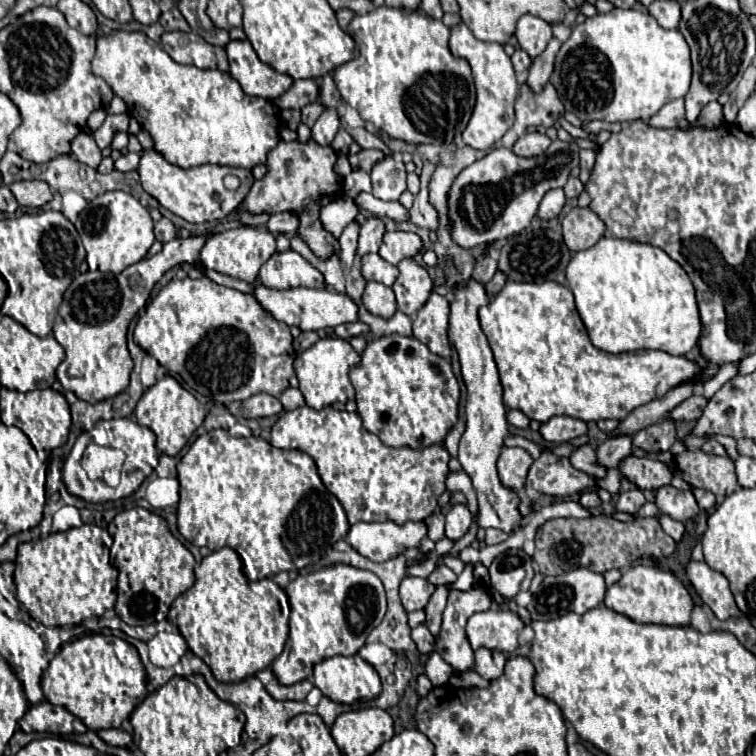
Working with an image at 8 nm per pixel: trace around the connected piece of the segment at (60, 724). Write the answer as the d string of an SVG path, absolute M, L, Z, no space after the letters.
M41 702L35 706L29 706L25 716L19 720L19 726L23 732L49 732L49 734L83 734L87 726L67 712L63 706L53 706L49 702Z

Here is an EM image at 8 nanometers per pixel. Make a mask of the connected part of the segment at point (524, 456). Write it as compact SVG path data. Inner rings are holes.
M503 448L501 456L497 460L497 470L499 478L507 488L521 490L527 480L527 472L533 464L533 458L527 450L523 448Z

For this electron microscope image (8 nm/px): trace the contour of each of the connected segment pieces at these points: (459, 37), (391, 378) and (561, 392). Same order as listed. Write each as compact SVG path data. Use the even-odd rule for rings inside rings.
M465 24L451 28L449 48L451 48L453 56L465 58L469 62L469 66L473 70L475 90L477 90L477 102L475 102L471 120L469 120L467 128L463 130L463 142L477 150L489 150L513 126L513 118L515 118L515 100L517 100L519 84L515 80L515 70L513 70L511 58L505 54L501 44L477 40Z
M391 334L369 342L365 352L361 354L361 364L351 368L349 378L357 392L357 412L363 418L365 430L377 434L377 438L389 448L427 448L433 444L443 444L445 434L457 424L459 384L451 370L451 364L445 358L433 354L417 338Z
M507 280L501 292L489 300L487 308L479 310L481 328L495 356L499 378L503 384L503 400L509 408L521 410L527 418L547 422L551 416L571 416L583 422L591 420L623 420L631 410L655 398L665 396L671 388L683 382L695 382L703 366L685 356L671 356L663 350L637 350L623 354L605 354L597 350L587 336L585 324L575 308L573 292L557 282L513 282Z

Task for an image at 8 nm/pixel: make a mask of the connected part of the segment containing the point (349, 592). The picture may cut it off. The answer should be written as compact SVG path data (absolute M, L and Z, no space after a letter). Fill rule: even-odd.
M333 564L307 576L297 576L285 588L291 604L289 638L271 670L279 684L291 686L311 678L313 666L331 656L353 656L365 644L369 632L381 624L387 608L381 580L369 572L347 564Z

